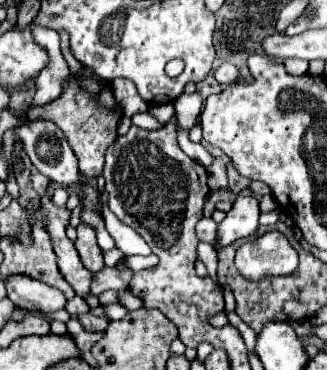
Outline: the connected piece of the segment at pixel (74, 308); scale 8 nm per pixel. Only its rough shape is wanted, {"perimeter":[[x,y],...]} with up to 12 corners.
{"perimeter":[[75,296],[67,302],[65,310],[71,316],[89,312],[83,298]]}

